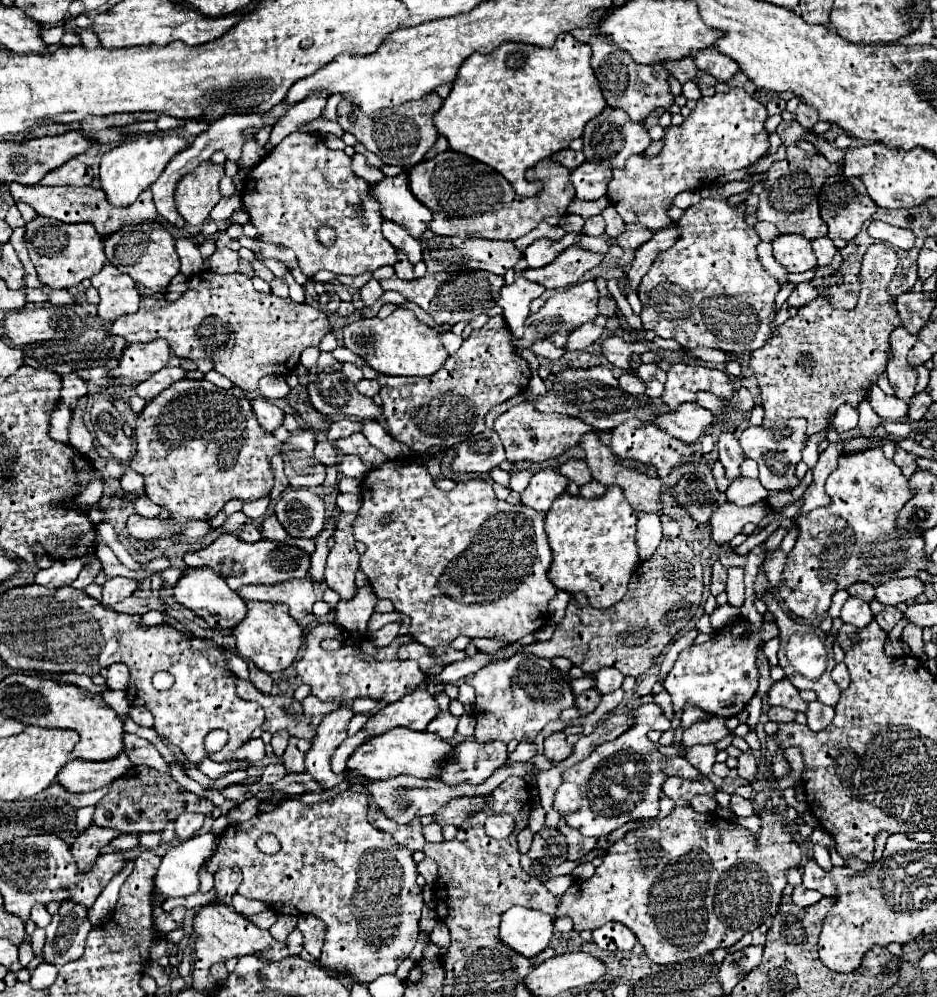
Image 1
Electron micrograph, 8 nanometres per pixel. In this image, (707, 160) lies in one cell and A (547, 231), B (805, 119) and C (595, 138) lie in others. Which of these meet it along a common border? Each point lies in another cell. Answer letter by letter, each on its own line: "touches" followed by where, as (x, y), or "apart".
A: apart
B: apart
C: touches (627, 160)

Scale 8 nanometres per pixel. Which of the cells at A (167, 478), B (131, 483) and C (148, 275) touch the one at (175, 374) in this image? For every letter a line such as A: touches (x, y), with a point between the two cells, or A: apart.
A: touches (166, 388)
B: apart
C: apart

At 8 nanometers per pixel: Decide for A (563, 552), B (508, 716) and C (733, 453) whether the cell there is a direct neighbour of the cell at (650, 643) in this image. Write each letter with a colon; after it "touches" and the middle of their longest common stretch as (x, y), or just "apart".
A: touches (616, 601)
B: touches (535, 655)
C: apart

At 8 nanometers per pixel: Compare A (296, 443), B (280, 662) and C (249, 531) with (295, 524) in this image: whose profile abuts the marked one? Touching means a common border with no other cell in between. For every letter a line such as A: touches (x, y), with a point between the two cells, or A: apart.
A: touches (299, 488)
B: apart
C: apart

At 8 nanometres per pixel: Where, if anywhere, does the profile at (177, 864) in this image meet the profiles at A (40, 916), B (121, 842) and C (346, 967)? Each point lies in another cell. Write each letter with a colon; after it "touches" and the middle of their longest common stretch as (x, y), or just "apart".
A: apart
B: apart
C: touches (212, 853)

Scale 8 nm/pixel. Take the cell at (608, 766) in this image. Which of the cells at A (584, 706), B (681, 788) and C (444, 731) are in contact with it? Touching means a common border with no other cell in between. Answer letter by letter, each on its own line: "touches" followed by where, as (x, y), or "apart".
A: apart
B: touches (662, 785)
C: apart

